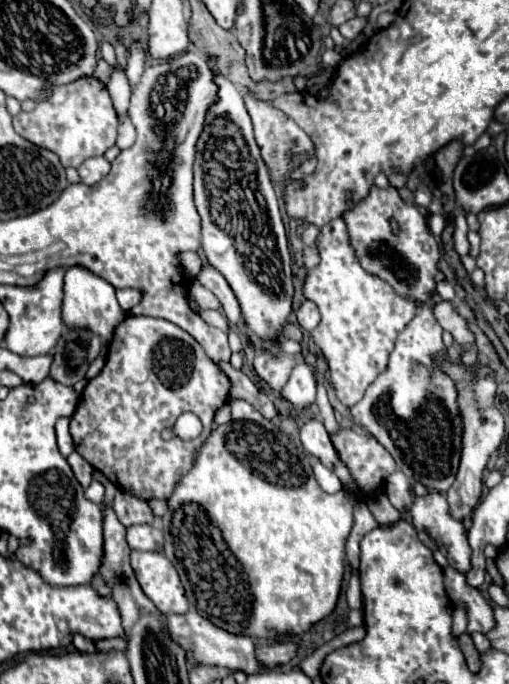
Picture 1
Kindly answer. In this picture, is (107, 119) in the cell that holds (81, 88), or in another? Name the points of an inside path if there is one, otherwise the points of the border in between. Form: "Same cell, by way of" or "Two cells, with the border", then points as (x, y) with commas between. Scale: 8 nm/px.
Same cell, by way of (103, 116)

